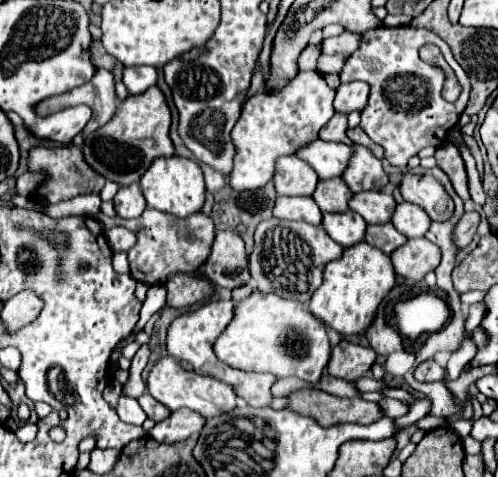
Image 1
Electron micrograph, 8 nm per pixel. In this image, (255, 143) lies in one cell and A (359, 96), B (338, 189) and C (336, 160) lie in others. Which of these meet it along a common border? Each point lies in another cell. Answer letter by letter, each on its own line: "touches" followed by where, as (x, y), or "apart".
A: touches (333, 101)
B: apart
C: touches (306, 144)

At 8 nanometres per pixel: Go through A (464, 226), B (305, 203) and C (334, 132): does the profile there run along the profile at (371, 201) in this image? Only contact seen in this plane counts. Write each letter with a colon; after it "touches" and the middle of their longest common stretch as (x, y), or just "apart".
A: apart
B: apart
C: apart

